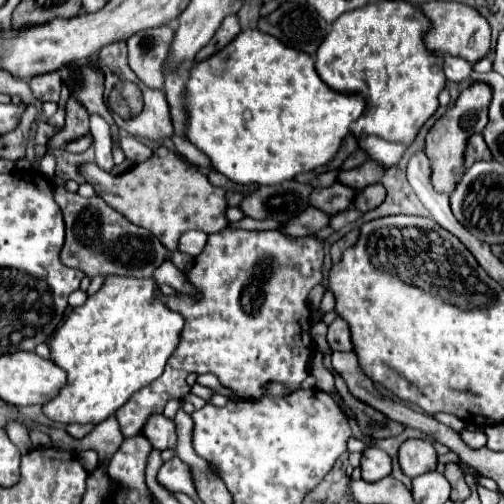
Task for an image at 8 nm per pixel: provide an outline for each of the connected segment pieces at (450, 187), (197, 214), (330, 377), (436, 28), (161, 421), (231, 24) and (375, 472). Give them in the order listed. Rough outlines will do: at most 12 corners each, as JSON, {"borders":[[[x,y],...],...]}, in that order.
{"borders":[[[472,83],[430,129],[432,183],[450,195],[466,139],[486,127],[492,89]],[[164,145],[120,175],[78,171],[170,253],[228,227],[226,191]],[[312,355],[309,373],[316,387],[331,394],[335,375],[323,365],[323,355]],[[430,1],[424,45],[476,63],[490,25],[474,7]],[[152,415],[142,435],[154,449],[176,449],[174,421]],[[228,15],[198,53],[196,61],[214,55],[240,33],[238,15]],[[378,447],[362,453],[362,479],[378,481],[392,471],[392,459]]]}

